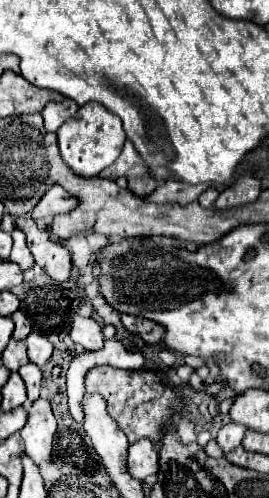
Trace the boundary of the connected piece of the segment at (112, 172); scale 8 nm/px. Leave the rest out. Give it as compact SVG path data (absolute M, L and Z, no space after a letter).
M129 139L123 145L123 151L117 157L117 161L113 165L109 165L101 175L107 179L117 179L117 177L125 175L129 179L131 191L137 195L143 195L143 197L151 195L159 185L165 183L165 179L157 179L151 175L149 165L143 161L143 157L137 153L135 145L131 145Z

